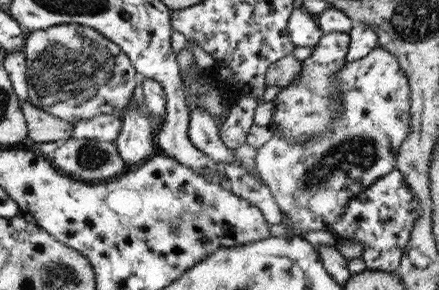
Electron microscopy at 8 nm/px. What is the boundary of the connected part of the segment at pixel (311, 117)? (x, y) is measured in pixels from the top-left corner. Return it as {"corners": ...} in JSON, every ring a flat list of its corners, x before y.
{"corners":[[333,32,322,34,319,43,313,48,311,55,302,61,301,79,297,83,280,88,276,94,275,109,271,127,278,129,288,141,304,143,308,139,321,137,332,125,332,119,338,115,338,105,330,98,332,91,338,87,335,76,344,69,346,55,350,44,348,33]]}

